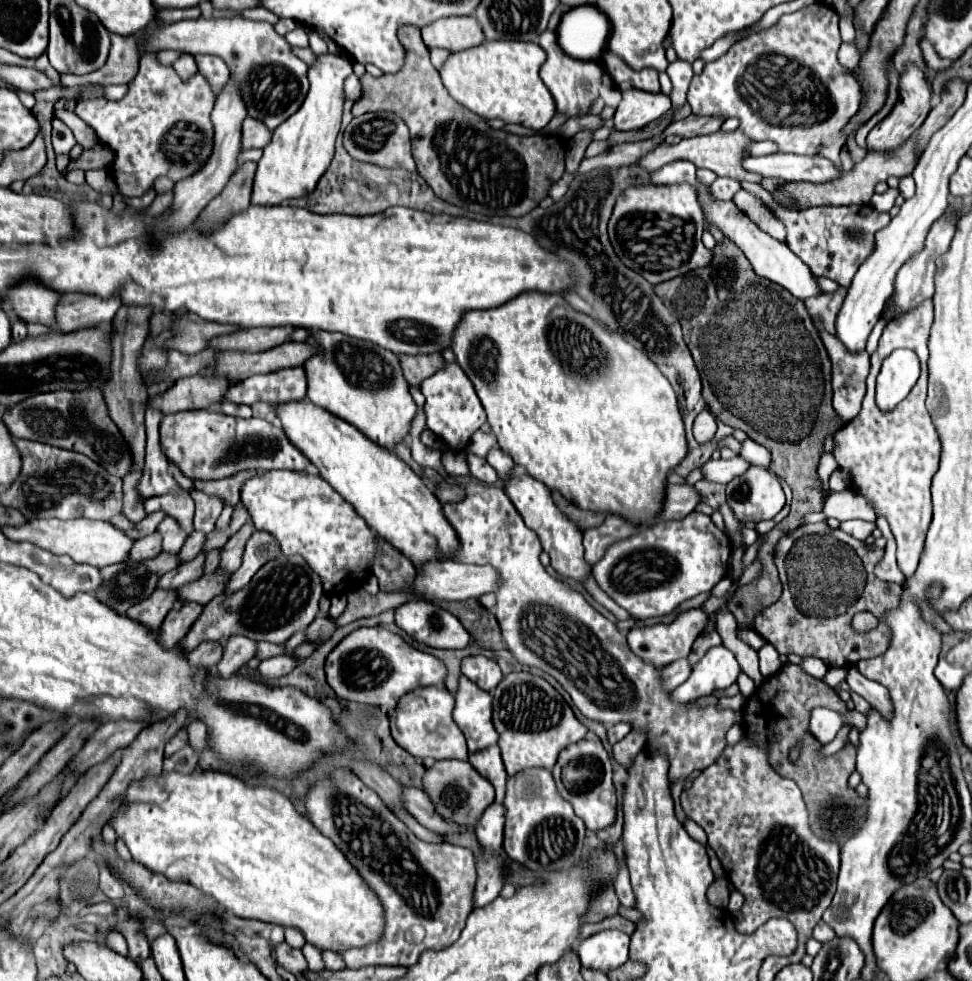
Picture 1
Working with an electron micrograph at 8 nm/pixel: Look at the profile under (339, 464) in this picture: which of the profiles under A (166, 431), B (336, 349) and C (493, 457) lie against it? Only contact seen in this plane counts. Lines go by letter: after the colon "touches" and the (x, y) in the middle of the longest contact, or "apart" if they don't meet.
A: touches (293, 443)
B: touches (348, 422)
C: apart

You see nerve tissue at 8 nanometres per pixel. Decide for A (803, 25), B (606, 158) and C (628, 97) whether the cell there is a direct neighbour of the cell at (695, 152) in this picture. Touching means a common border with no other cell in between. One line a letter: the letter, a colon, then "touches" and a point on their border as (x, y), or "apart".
A: touches (745, 135)
B: touches (648, 152)
C: apart

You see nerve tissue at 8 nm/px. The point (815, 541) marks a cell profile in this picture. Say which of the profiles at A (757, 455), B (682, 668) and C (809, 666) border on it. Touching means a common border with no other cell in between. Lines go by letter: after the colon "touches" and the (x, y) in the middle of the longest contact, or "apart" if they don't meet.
A: apart
B: apart
C: touches (819, 658)

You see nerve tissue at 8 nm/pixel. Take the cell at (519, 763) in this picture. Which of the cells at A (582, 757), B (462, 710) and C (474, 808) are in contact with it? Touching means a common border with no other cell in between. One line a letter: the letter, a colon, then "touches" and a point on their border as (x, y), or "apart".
A: touches (566, 746)
B: touches (492, 719)
C: apart

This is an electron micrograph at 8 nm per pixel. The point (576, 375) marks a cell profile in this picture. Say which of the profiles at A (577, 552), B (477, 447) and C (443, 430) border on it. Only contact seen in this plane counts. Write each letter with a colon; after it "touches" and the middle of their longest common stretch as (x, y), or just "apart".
A: touches (537, 480)
B: touches (495, 437)
C: touches (473, 388)

